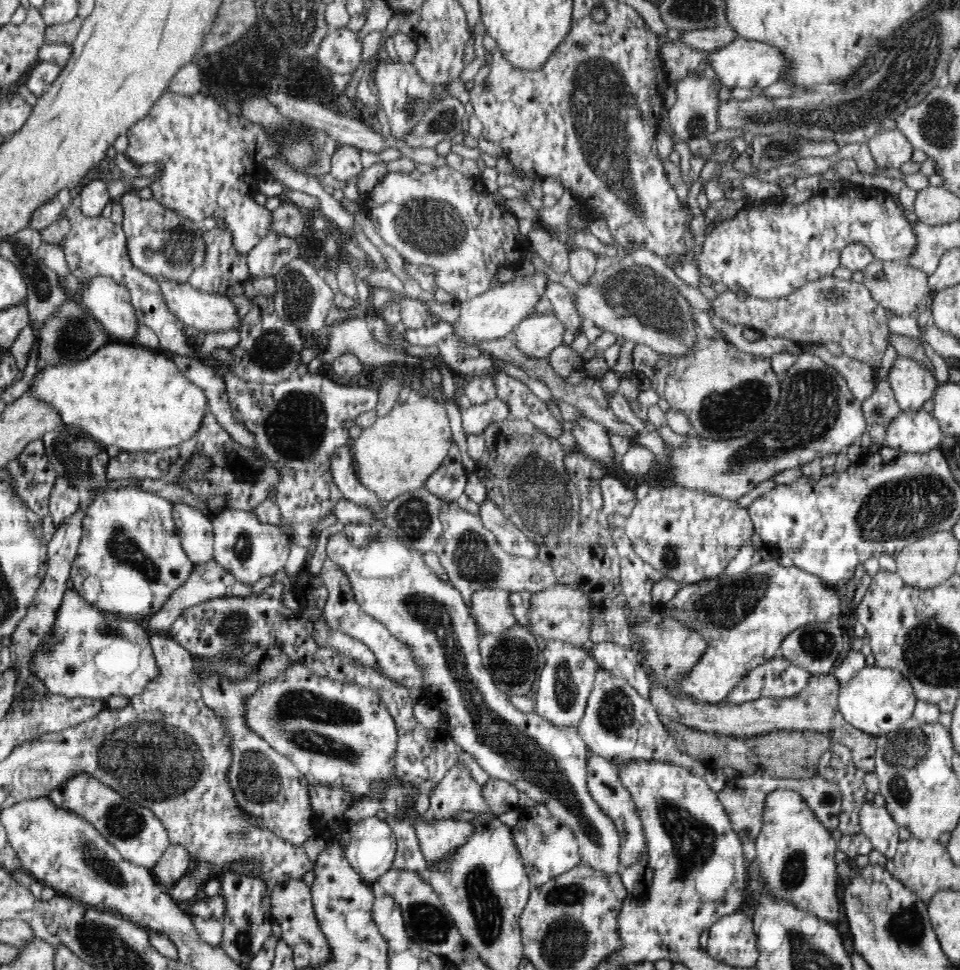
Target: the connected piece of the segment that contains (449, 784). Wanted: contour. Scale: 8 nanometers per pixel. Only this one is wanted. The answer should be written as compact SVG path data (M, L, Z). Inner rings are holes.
M458 762L446 771L443 780L428 796L429 808L423 820L456 819L460 812L491 813L482 795L482 786L472 779L468 768Z

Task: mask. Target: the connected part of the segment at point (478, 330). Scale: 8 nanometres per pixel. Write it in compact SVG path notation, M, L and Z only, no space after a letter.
M542 272L515 278L492 287L477 297L460 303L460 318L454 325L454 333L462 343L477 346L478 341L491 341L513 332L520 322L536 313L536 304L544 297L548 278Z

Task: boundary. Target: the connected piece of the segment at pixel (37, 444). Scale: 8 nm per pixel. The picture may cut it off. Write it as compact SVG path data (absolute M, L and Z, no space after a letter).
M43 438L30 442L15 460L8 462L6 469L12 476L13 490L26 507L41 519L46 516L58 474L46 457Z

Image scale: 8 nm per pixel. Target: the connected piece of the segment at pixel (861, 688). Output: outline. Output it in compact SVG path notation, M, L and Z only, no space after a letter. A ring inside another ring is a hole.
M864 667L839 689L838 707L846 722L858 730L877 736L896 730L913 716L917 694L910 681L892 668Z

